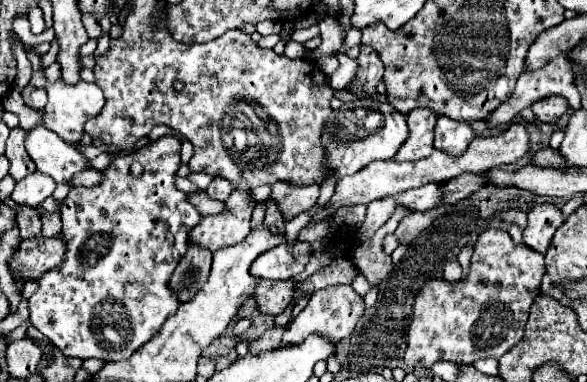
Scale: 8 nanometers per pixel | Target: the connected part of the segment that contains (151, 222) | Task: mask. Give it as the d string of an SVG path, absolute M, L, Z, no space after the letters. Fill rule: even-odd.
M164 135L132 155L116 155L104 169L102 183L94 187L72 187L72 193L64 199L60 217L68 253L64 253L64 261L56 269L40 277L38 291L28 299L28 309L32 325L66 357L96 357L104 361L128 359L160 331L172 313L176 313L180 303L170 289L170 275L182 255L174 247L176 239L170 231L170 223L180 223L186 230L191 230L202 218L187 200L187 195L174 185L180 167L180 147L180 137ZM132 161L138 161L144 167L144 173L138 179L128 173Z

